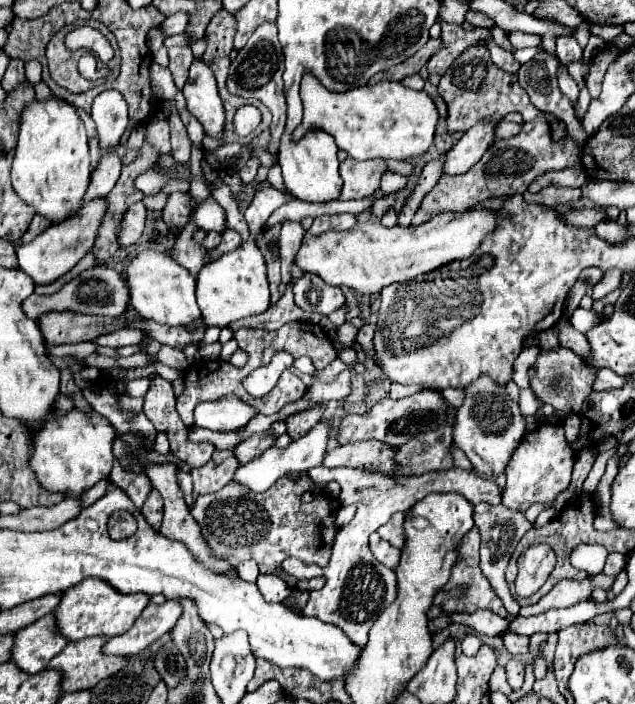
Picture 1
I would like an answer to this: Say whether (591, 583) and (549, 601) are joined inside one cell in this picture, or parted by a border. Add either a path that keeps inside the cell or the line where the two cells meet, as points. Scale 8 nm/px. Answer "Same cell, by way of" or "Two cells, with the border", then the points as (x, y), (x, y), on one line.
Same cell, by way of (572, 593)

